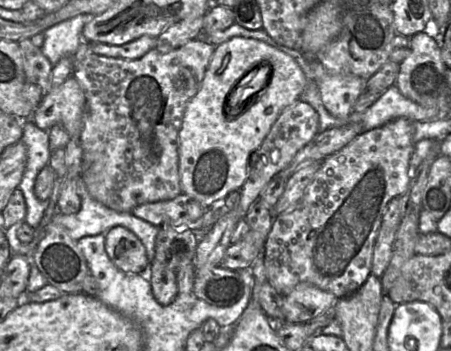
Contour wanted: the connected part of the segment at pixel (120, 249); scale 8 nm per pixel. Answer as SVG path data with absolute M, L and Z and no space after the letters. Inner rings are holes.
M120 226L106 232L105 249L109 259L127 274L142 274L149 266L146 249L139 238Z

